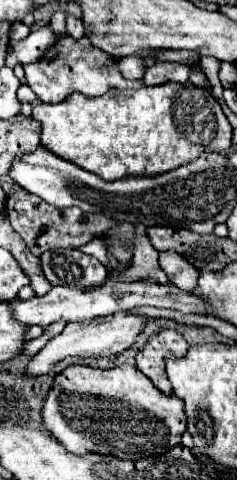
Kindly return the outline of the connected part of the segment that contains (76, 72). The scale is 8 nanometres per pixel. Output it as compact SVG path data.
M60 37L46 55L30 65L24 65L26 81L30 89L38 95L42 103L60 103L72 93L82 93L86 97L100 97L108 89L138 89L142 87L142 81L126 81L116 65L116 59L94 47L88 37L72 39L72 37Z

